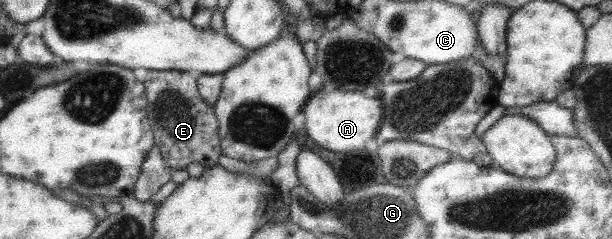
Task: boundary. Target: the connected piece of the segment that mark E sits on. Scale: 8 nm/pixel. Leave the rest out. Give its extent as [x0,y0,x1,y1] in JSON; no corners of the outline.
[144,71,222,171]

